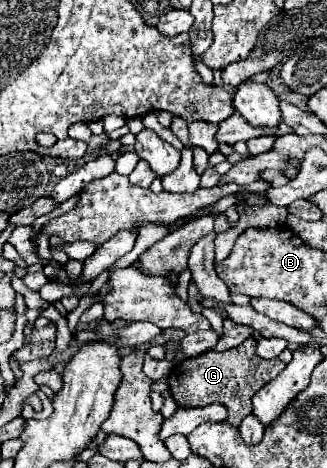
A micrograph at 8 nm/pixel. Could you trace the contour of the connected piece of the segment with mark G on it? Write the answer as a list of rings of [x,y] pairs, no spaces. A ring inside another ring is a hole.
[[[245,339],[239,347],[227,351],[207,351],[199,357],[189,357],[177,363],[177,369],[169,377],[169,389],[181,407],[203,407],[211,403],[221,403],[229,409],[227,423],[241,425],[241,421],[251,413],[251,397],[273,377],[285,369],[279,359],[261,359],[255,355],[255,339]]]

